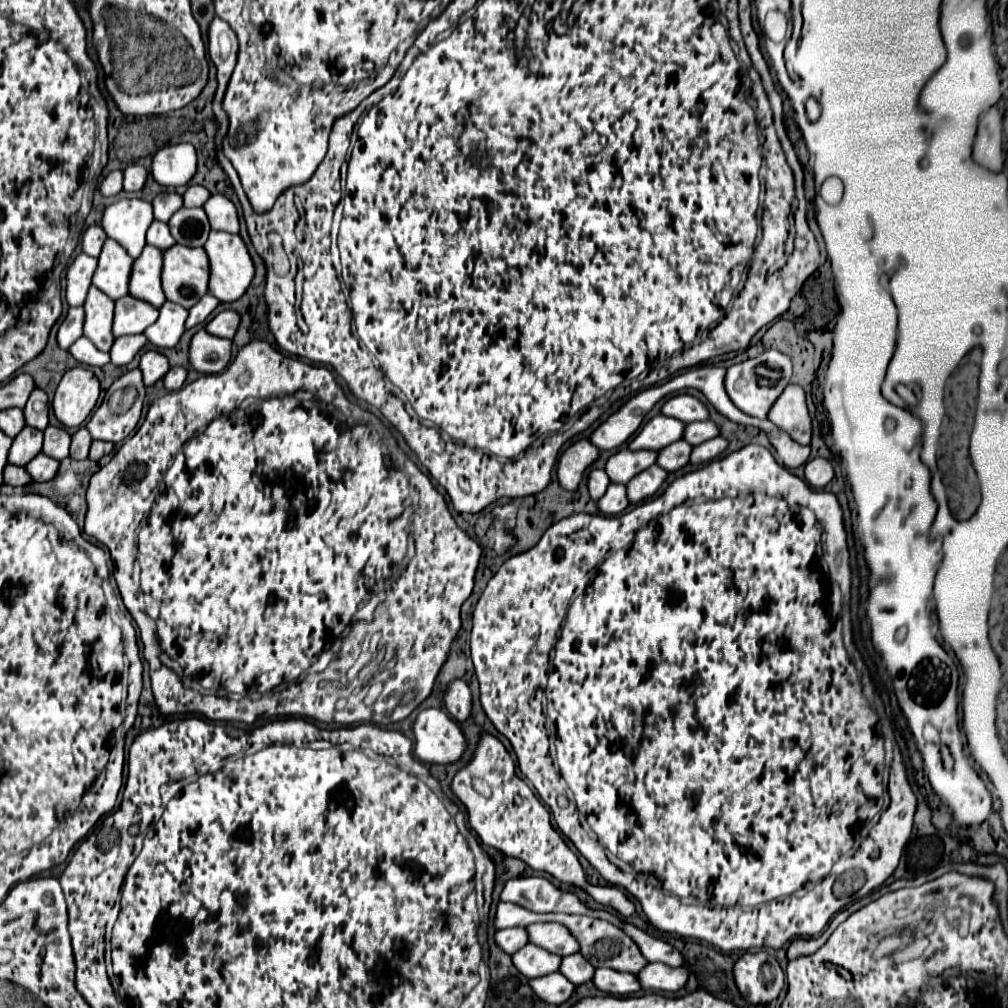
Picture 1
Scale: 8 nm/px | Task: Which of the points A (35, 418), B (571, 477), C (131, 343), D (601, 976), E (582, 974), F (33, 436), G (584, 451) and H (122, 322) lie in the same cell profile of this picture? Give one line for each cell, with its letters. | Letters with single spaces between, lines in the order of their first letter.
A
B G
C
D
E
F
H

